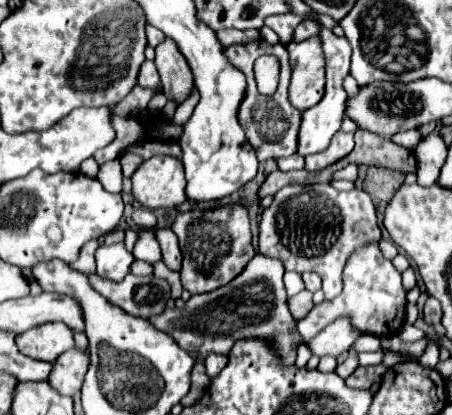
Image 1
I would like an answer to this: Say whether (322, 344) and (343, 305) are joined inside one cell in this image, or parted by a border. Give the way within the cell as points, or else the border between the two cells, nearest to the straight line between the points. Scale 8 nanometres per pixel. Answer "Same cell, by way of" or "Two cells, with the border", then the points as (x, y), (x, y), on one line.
Two cells, with the border (308, 343), (322, 332), (328, 324), (342, 316), (350, 317), (351, 323), (363, 333)

